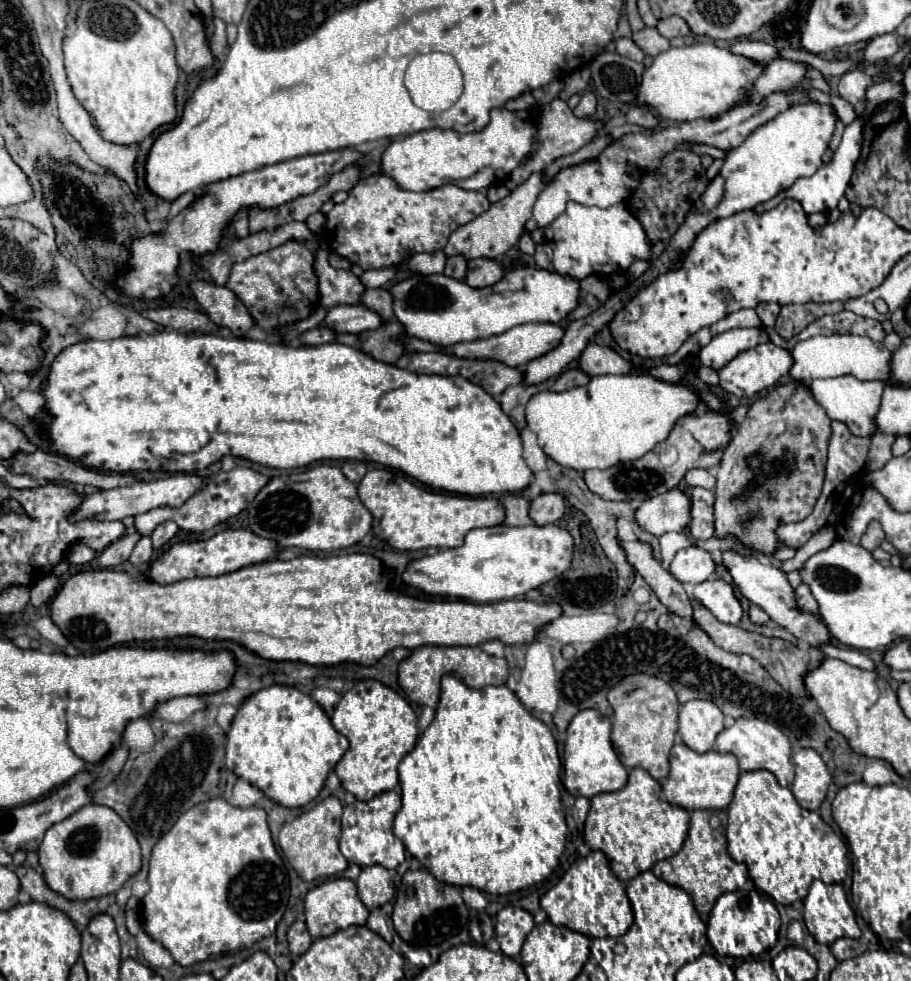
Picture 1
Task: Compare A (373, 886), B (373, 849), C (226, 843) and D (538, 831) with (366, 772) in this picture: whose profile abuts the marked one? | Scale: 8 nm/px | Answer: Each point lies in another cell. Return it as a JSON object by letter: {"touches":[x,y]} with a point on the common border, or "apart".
{"A":"apart","B":{"touches":[374,796]},"C":"apart","D":{"touches":[403,757]}}

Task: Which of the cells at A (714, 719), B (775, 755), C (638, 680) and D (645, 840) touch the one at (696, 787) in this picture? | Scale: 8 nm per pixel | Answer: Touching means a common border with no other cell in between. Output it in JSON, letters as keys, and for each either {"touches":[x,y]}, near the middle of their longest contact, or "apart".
{"A":{"touches":[694,750]},"B":{"touches":[735,756]},"C":{"touches":[669,762]},"D":{"touches":[670,802]}}

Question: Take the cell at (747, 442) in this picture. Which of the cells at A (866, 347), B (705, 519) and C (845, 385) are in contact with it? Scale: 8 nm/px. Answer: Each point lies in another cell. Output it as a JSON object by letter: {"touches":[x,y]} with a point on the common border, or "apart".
{"A":{"touches":[797,380]},"B":{"touches":[713,512]},"C":{"touches":[818,402]}}

